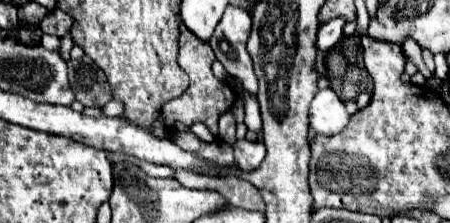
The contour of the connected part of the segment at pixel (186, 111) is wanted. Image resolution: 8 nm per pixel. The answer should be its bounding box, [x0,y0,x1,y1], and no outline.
[163,20,237,136]

